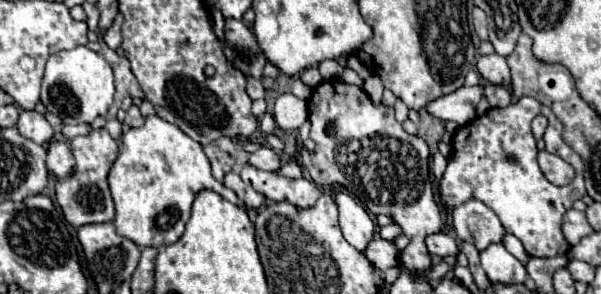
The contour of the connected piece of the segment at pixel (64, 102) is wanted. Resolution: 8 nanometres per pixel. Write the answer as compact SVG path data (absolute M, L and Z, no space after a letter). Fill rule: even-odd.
M78 46L72 50L60 50L46 62L46 74L42 82L42 102L48 112L60 116L64 124L92 122L96 116L104 116L114 98L114 76L110 64L98 52Z

